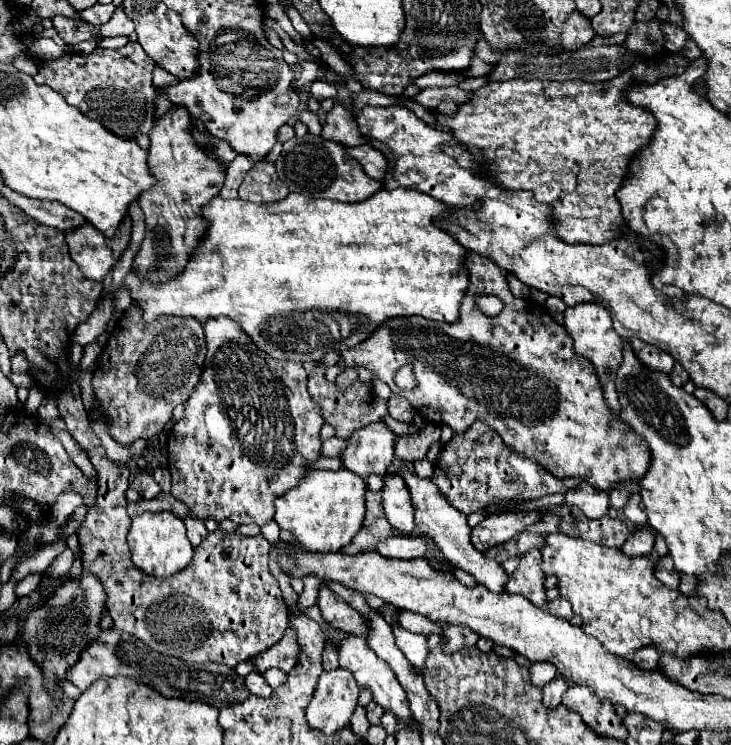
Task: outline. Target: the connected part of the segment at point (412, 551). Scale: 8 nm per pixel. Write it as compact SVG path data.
M392 536L384 542L378 542L374 550L380 556L386 558L400 558L400 560L412 560L418 556L424 556L428 550L428 540L422 536Z

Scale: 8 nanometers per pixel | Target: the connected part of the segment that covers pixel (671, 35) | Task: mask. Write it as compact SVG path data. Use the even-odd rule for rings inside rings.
M664 24L664 34L666 34L666 50L670 52L682 52L688 40L688 34L682 32L682 28L672 26L672 24Z

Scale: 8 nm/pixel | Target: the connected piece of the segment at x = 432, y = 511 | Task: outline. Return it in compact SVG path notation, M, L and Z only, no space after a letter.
M398 470L396 474L402 476L402 480L406 482L406 488L412 496L412 506L416 510L416 526L418 526L418 534L424 534L426 538L432 538L444 558L448 558L448 562L468 574L472 574L478 584L486 586L490 592L504 592L504 586L508 582L508 574L502 568L500 562L496 562L494 558L486 558L482 552L478 552L472 542L470 542L470 526L466 522L466 516L462 512L458 512L456 508L452 508L452 504L448 504L448 500L444 500L444 496L440 494L440 490L436 488L436 484L432 484L432 480L420 478L410 470Z

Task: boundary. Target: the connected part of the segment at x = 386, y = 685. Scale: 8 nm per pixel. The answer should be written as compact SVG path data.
M350 636L350 638L344 638L344 640L336 642L336 644L340 646L340 666L346 668L346 670L350 670L362 688L372 690L374 702L380 704L384 710L386 710L386 708L392 708L398 720L412 722L412 714L410 714L410 708L408 708L408 700L406 700L404 688L402 688L400 682L396 680L392 668L390 668L384 660L380 660L380 658L364 644L364 638L362 638L362 636Z

